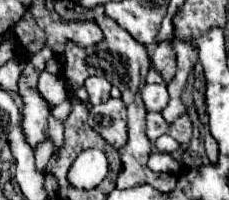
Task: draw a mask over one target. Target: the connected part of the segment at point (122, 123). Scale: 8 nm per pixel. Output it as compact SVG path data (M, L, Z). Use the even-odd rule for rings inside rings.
M110 98L98 106L90 108L88 124L104 136L108 144L114 148L122 148L126 144L126 106L120 98Z

